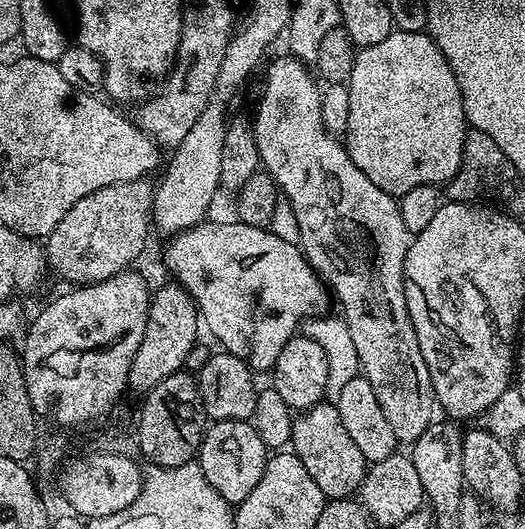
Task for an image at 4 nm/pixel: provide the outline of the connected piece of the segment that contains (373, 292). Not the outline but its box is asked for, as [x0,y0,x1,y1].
[250,53,437,445]

